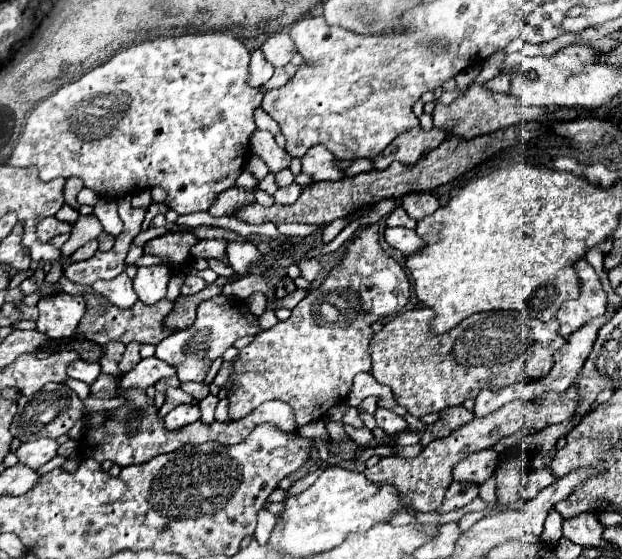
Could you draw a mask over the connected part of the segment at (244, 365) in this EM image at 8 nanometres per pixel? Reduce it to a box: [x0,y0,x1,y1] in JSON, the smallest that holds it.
[225,223,409,427]

